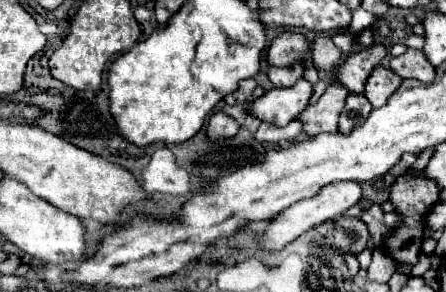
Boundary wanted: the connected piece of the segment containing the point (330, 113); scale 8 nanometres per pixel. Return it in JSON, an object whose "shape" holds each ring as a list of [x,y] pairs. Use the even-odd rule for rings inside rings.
{"shape":[[[339,82],[327,86],[325,94],[299,114],[297,120],[303,122],[303,132],[307,136],[317,136],[321,132],[337,132],[337,120],[347,94],[349,92]]]}

